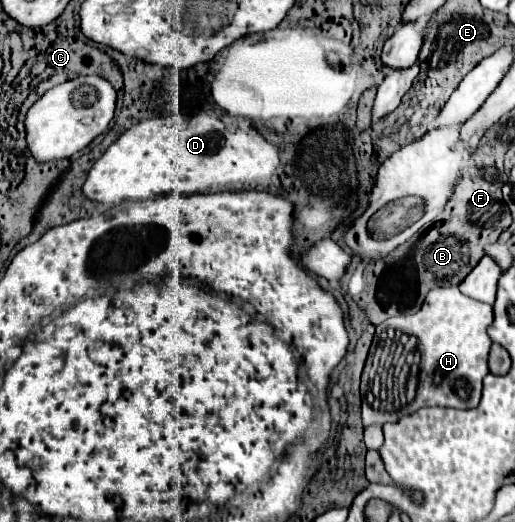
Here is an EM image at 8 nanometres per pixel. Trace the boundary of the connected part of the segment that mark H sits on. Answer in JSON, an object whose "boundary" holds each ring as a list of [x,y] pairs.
{"boundary":[[[456,285],[450,287],[438,287],[432,289],[426,295],[426,301],[422,309],[414,315],[398,315],[390,325],[394,323],[394,329],[402,329],[402,333],[414,333],[418,337],[418,351],[422,355],[420,361],[420,407],[454,407],[454,409],[474,409],[480,403],[480,391],[482,391],[482,379],[486,375],[486,361],[490,351],[490,337],[486,333],[488,325],[492,323],[494,313],[492,307],[486,303],[480,303],[476,299],[470,299],[458,291]]]}

